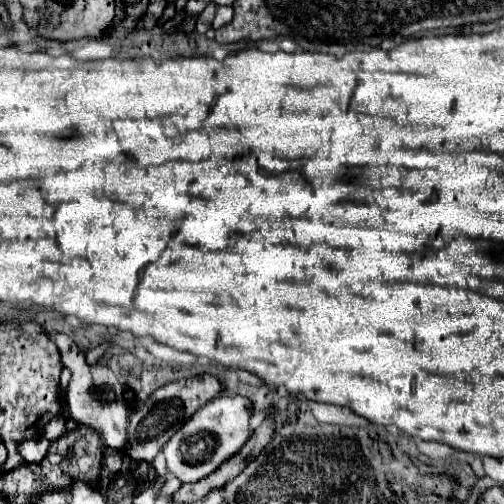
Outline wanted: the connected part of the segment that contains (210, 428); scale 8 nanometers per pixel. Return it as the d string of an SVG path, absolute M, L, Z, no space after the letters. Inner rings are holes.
M219 394L197 410L163 446L167 458L167 470L173 472L183 484L193 484L211 472L215 472L225 460L229 460L251 436L249 430L249 400L243 396Z

